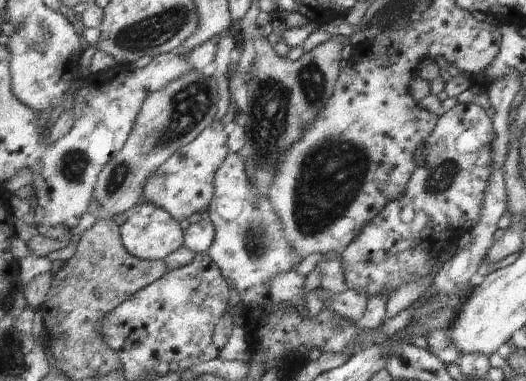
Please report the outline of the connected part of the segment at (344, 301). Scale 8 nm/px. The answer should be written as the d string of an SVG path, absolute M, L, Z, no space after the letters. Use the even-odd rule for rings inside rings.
M321 286L319 288L323 307L329 307L339 316L351 322L361 321L366 316L369 300L367 296L353 289L345 289L343 293L329 294Z

